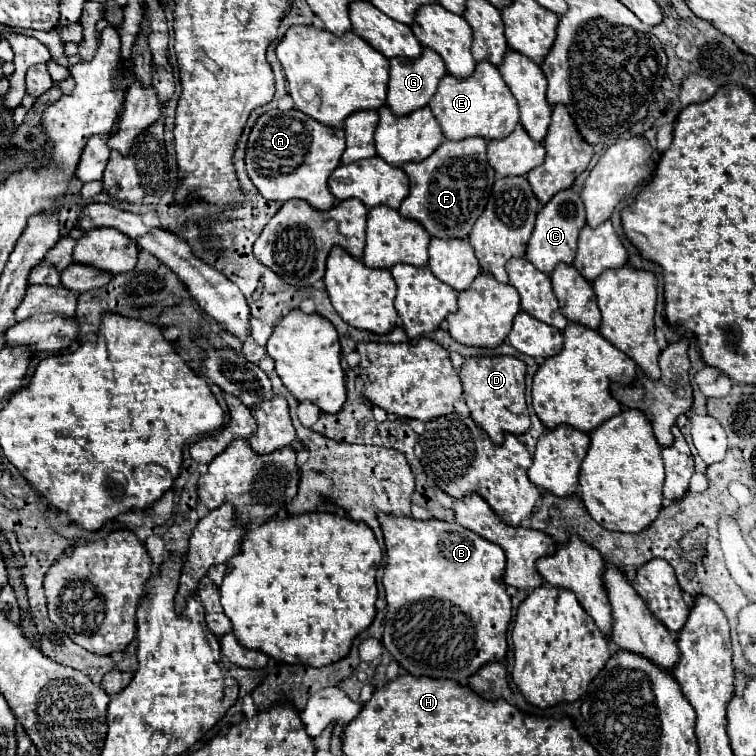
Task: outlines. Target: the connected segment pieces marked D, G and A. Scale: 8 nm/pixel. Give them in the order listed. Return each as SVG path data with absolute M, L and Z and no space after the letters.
M512 356L502 358L470 358L464 360L460 380L464 386L464 402L470 408L470 418L486 430L492 444L502 444L504 434L526 434L530 428L530 416L524 396L526 366L522 360Z
M422 50L418 60L406 60L406 58L390 60L386 106L390 108L390 112L394 112L394 116L406 116L414 110L424 108L434 96L442 76L446 76L446 68L442 64L442 58L434 50Z
M270 110L258 118L254 124L250 138L248 138L248 148L246 148L246 170L250 180L254 182L256 190L266 198L274 202L288 202L288 200L306 200L310 206L318 210L330 210L334 206L334 196L330 196L328 190L328 178L330 172L340 166L340 158L344 152L344 132L340 128L330 128L324 126L310 116L306 116L300 110Z

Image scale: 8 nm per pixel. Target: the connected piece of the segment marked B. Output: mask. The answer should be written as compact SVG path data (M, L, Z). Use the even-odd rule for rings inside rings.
M380 512L378 514L378 522L380 522L380 528L384 532L384 542L386 542L386 566L384 566L384 576L382 576L382 586L384 586L384 592L386 592L386 602L388 602L388 608L386 608L386 622L384 622L384 636L382 636L382 644L384 648L392 654L392 658L412 676L426 676L426 678L448 678L448 680L454 680L458 682L460 686L466 686L468 678L478 672L478 668L482 668L484 664L492 662L492 660L504 660L506 656L506 650L508 650L508 644L506 644L506 630L508 630L508 624L510 624L510 618L512 618L512 610L510 610L510 596L506 594L506 584L502 584L502 574L504 574L504 568L506 568L506 556L502 552L500 546L480 538L478 534L462 528L460 524L454 524L454 522L442 522L442 520L414 520L414 518L396 518L396 516L390 516L390 514L384 514Z

